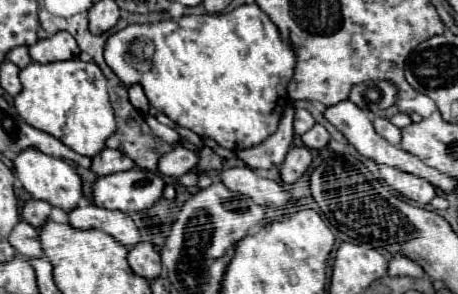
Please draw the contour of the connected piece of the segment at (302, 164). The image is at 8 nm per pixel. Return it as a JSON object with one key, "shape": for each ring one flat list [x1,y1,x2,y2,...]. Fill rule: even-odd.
{"shape":[[292,147,282,163,282,171,280,171,282,181,294,183,296,179,300,179,306,173,310,161,312,161,312,157,310,157,310,151,306,147]]}

